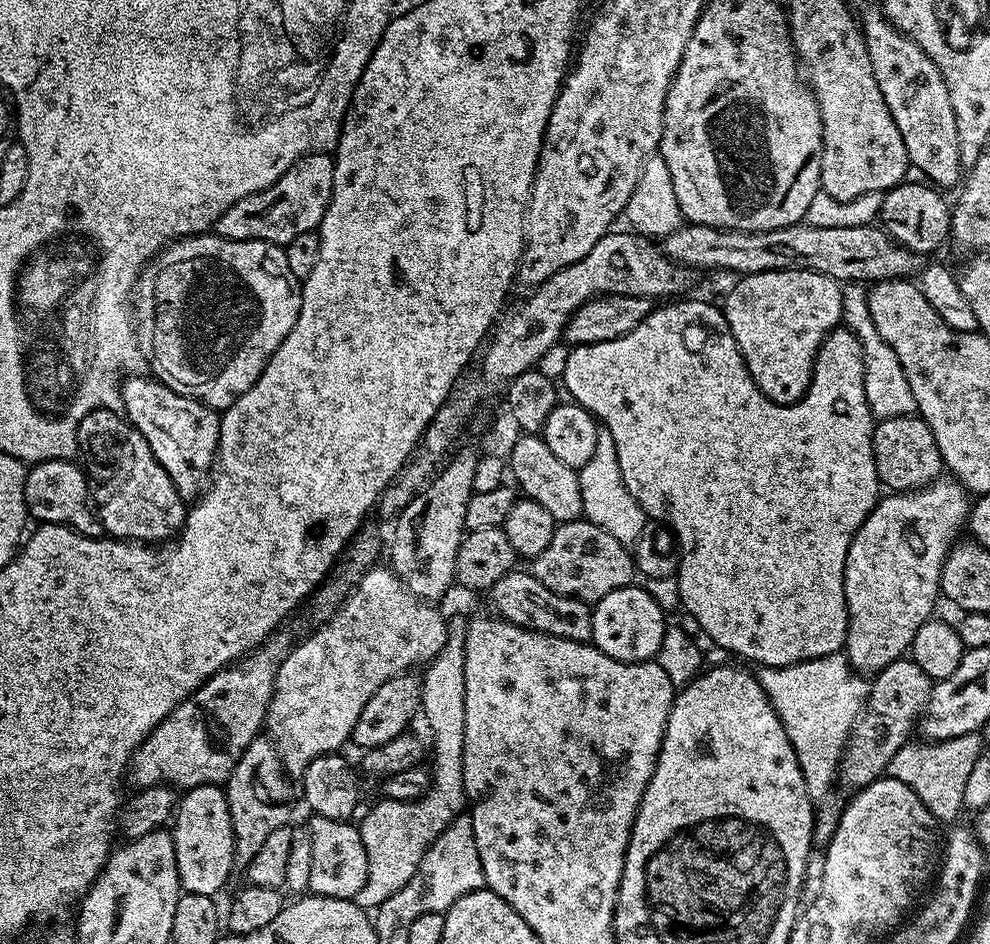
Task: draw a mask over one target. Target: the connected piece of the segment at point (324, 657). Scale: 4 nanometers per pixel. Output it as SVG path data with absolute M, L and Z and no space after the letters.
M375 566L369 569L367 573L361 578L359 582L351 589L347 595L347 599L340 605L335 612L323 621L321 628L313 634L309 640L304 640L295 645L285 656L283 662L280 663L280 669L276 675L274 682L274 690L270 698L270 706L268 707L268 719L266 721L266 736L276 745L276 749L280 752L280 761L284 767L284 771L288 773L289 777L300 778L303 777L304 771L310 762L314 762L319 756L331 756L339 753L340 748L345 743L346 745L352 739L352 731L358 722L358 714L362 714L362 706L366 706L366 702L370 702L370 694L374 694L374 690L378 690L378 686L382 686L386 682L390 682L395 676L405 675L415 664L423 665L425 662L435 658L448 640L448 621L445 613L440 613L435 603L420 600L407 586L404 585L391 567Z

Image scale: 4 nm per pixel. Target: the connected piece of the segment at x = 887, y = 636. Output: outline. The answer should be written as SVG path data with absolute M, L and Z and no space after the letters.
M952 478L938 479L916 492L888 494L876 501L874 510L862 522L850 542L844 567L848 637L844 640L843 651L857 672L875 674L890 666L890 662L901 659L911 649L914 634L918 634L927 620L933 619L932 607L936 604L936 596L938 600L941 595L940 571L948 551L961 535L960 528L962 532L967 525L969 515L969 493Z

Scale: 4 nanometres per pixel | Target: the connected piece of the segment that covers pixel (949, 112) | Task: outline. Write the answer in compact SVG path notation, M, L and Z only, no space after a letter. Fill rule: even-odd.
M879 7L865 10L862 31L866 50L870 50L874 78L878 78L878 90L882 90L882 98L886 98L894 126L898 126L902 134L909 165L915 171L917 168L922 175L929 176L924 178L933 185L941 189L955 189L962 180L958 122L954 118L950 90L942 78L940 67L930 59L926 50L922 50L922 46L913 42L911 36L895 28Z

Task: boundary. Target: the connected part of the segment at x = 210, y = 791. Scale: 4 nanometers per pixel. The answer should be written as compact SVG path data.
M203 784L197 788L187 789L179 797L174 825L171 829L172 841L176 850L176 865L178 866L178 878L184 892L194 894L206 894L215 897L216 892L224 888L228 875L234 872L236 855L234 854L234 826L230 822L230 806L228 805L227 791L218 784Z

